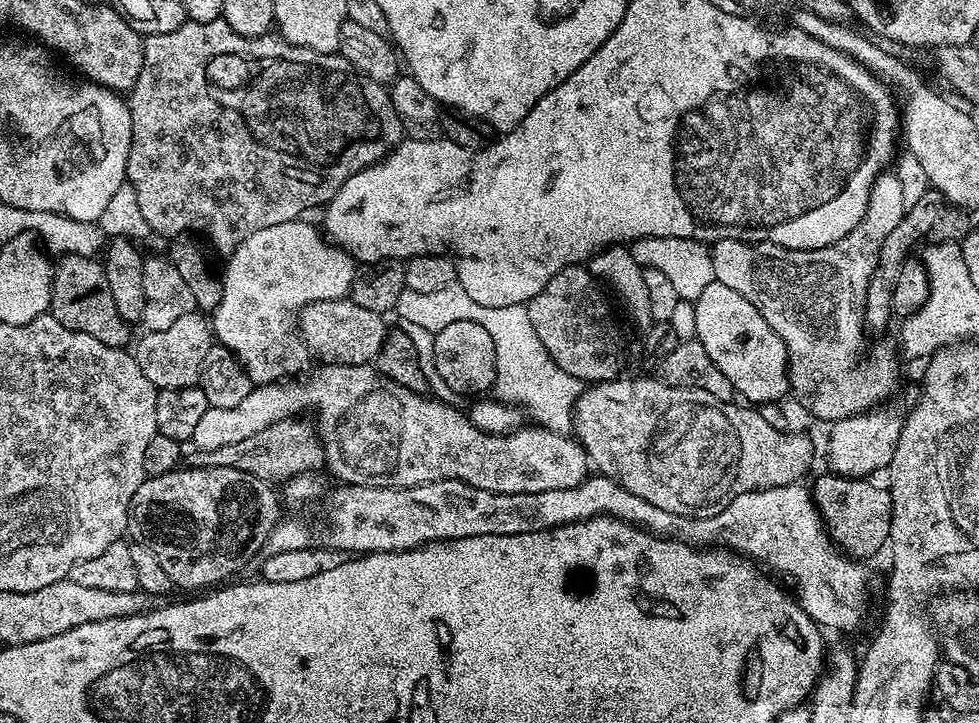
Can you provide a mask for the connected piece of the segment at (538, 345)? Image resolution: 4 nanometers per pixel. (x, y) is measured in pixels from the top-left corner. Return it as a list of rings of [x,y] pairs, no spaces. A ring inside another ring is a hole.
[[[455,283],[442,290],[430,290],[430,294],[418,294],[405,290],[402,298],[398,298],[394,312],[395,315],[398,314],[405,320],[405,322],[403,321],[405,325],[413,324],[413,326],[408,326],[413,329],[421,328],[422,331],[429,332],[429,334],[441,332],[443,328],[450,326],[450,322],[478,322],[478,326],[482,326],[486,329],[486,334],[490,334],[490,338],[494,338],[494,354],[496,355],[495,399],[505,404],[523,406],[525,409],[528,407],[532,411],[533,418],[536,419],[533,421],[537,425],[551,428],[553,432],[568,434],[573,431],[572,414],[576,398],[582,391],[581,381],[576,380],[570,374],[566,374],[566,370],[558,367],[550,358],[550,354],[546,354],[546,346],[542,346],[542,342],[538,342],[538,334],[534,334],[534,326],[530,326],[530,314],[525,305],[515,304],[501,308],[481,306],[480,303],[474,302],[474,298],[470,298],[470,294],[466,294],[466,290],[460,288],[459,283]]]

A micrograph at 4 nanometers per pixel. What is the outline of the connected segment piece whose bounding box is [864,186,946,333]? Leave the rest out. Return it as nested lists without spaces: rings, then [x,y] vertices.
[[[930,186],[922,194],[922,198],[918,198],[918,202],[911,204],[905,211],[902,222],[898,222],[898,226],[894,226],[894,230],[890,232],[886,242],[882,242],[882,246],[878,250],[878,262],[874,266],[874,274],[868,283],[864,303],[864,322],[869,333],[882,331],[887,326],[888,319],[893,319],[892,299],[894,298],[894,285],[898,282],[898,274],[902,271],[902,266],[913,255],[912,247],[923,236],[931,237],[934,222],[938,222],[945,207],[946,201],[942,193]]]

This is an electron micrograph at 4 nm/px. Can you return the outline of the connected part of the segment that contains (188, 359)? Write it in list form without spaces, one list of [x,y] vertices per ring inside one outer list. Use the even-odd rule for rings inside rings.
[[[199,310],[182,314],[167,330],[157,332],[148,330],[140,341],[134,344],[134,355],[142,374],[158,390],[161,388],[194,388],[199,385],[202,374],[202,362],[206,359],[206,350],[214,343],[212,325],[209,317]]]

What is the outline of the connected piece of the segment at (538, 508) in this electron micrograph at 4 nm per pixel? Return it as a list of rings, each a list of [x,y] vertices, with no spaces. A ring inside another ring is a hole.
[[[599,474],[589,475],[577,488],[570,490],[522,494],[482,490],[461,480],[435,480],[409,488],[340,484],[329,494],[328,505],[324,508],[324,536],[330,547],[344,552],[340,554],[401,552],[433,544],[435,540],[543,532],[575,520],[588,520],[591,516],[624,520],[693,546],[715,542],[757,565],[767,566],[773,573],[785,572],[796,583],[794,596],[800,601],[800,609],[810,614],[821,629],[852,632],[864,620],[864,611],[868,608],[865,565],[837,548],[812,501],[811,491],[800,482],[738,494],[722,514],[701,520],[658,510],[658,506],[650,506],[650,502],[638,498],[638,494],[630,494],[630,490],[609,476]]]

